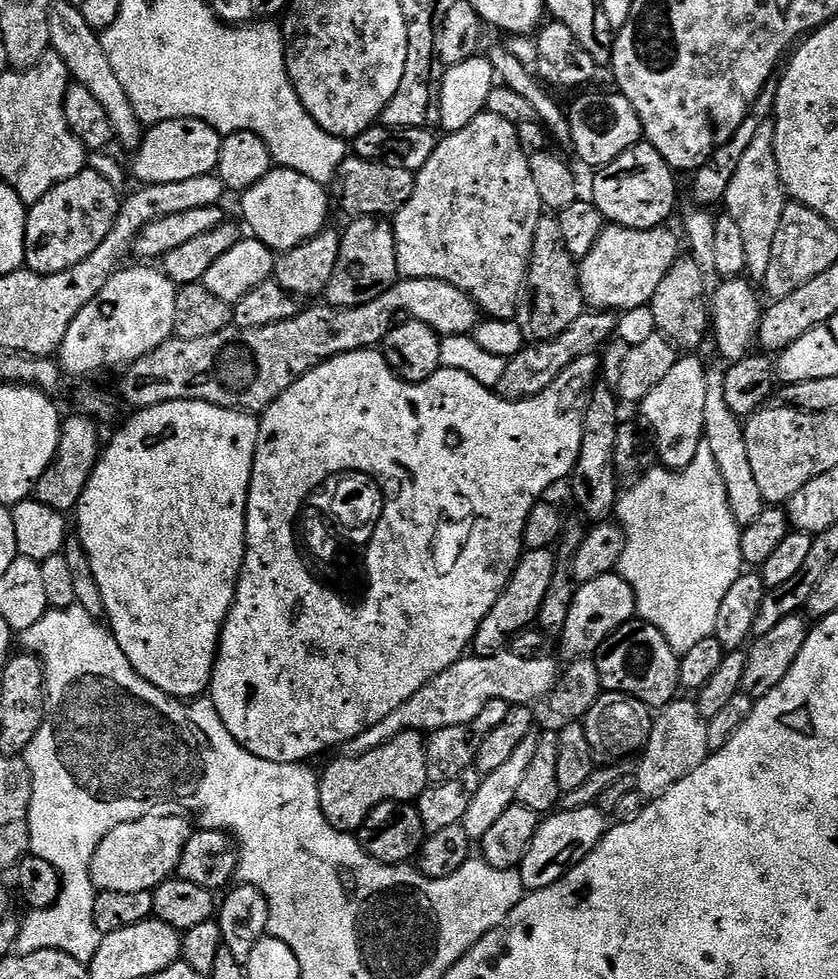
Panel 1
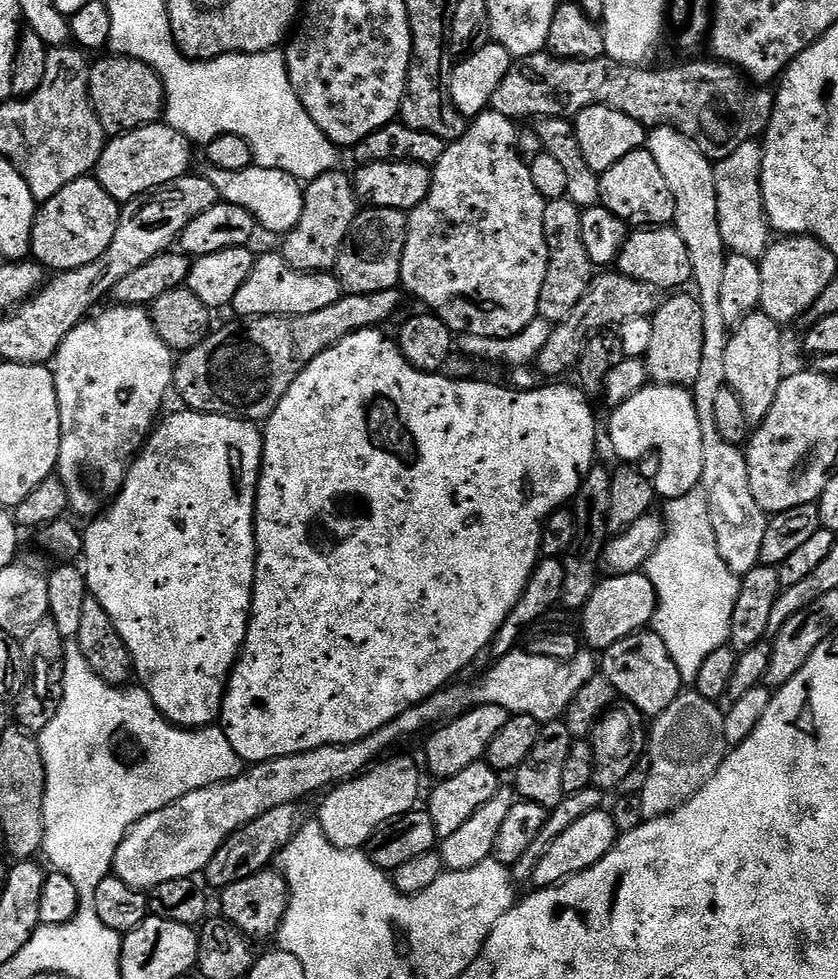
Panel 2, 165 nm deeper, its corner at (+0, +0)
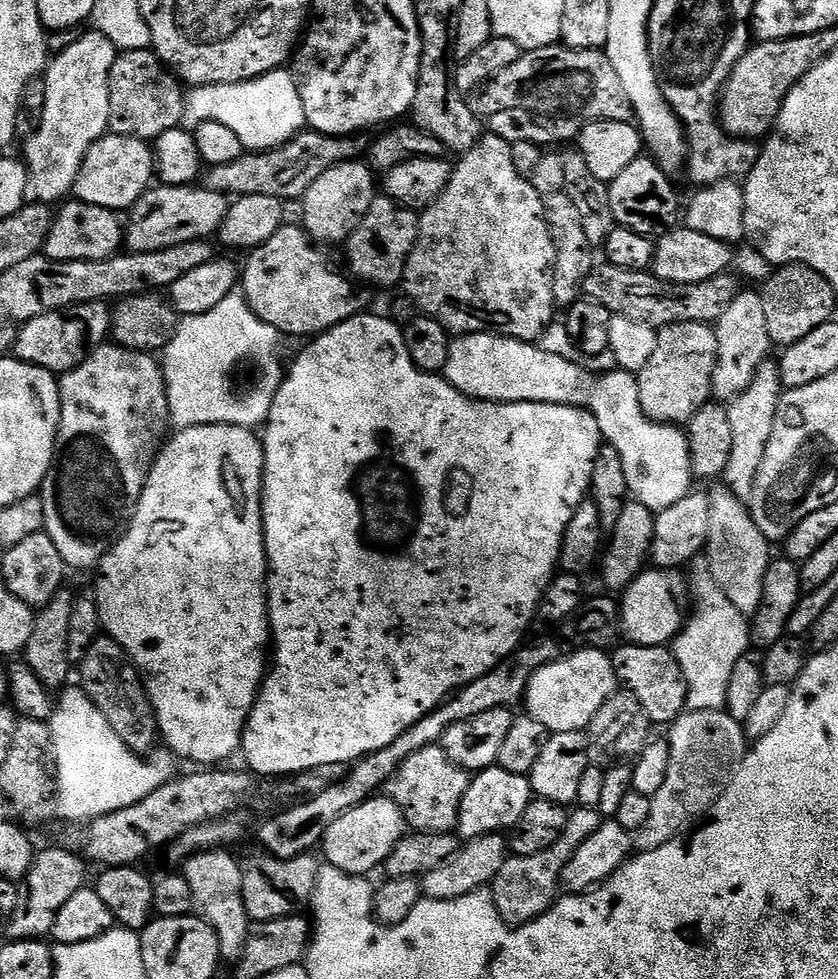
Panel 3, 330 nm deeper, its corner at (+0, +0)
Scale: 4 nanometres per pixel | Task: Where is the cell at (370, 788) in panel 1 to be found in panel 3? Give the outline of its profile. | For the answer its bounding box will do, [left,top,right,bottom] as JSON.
[322,794,406,877]

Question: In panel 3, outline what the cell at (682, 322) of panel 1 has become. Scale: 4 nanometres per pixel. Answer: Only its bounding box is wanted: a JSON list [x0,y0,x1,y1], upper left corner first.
[636,324,718,425]

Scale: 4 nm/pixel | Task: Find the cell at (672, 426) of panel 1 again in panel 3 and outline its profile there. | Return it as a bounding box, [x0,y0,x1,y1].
[442,332,694,514]

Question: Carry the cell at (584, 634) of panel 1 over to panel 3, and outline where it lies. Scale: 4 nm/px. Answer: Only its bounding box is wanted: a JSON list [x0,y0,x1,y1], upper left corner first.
[618,566,686,648]

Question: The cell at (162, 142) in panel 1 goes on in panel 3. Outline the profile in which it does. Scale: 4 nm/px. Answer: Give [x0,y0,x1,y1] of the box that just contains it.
[71,134,154,214]

